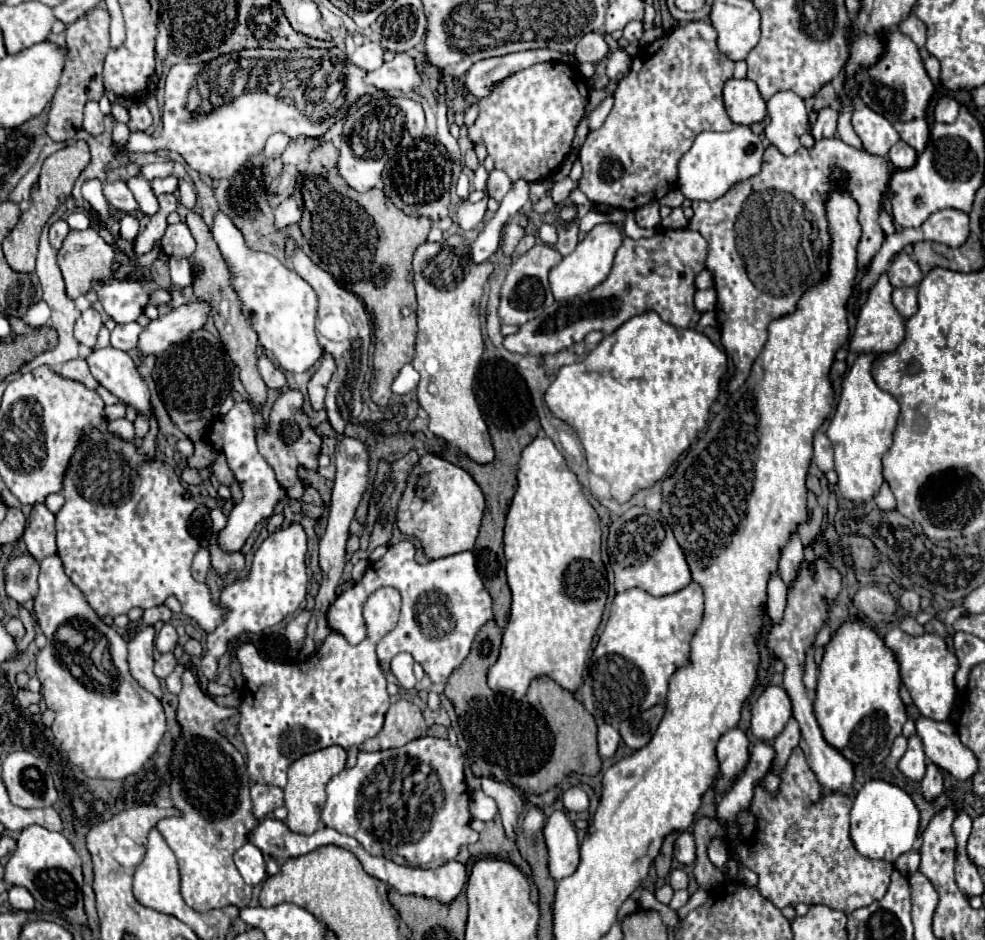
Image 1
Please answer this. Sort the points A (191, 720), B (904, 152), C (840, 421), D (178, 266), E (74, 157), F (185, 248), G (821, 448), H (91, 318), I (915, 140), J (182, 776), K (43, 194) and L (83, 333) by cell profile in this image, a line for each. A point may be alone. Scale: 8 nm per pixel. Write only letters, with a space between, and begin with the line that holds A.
A J
B
C
D
E K
F
G
H L
I

